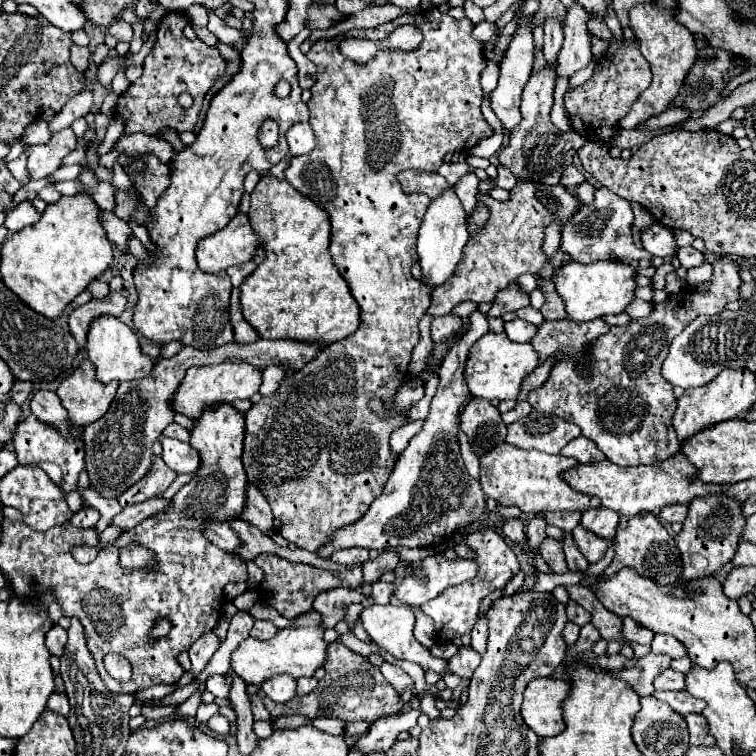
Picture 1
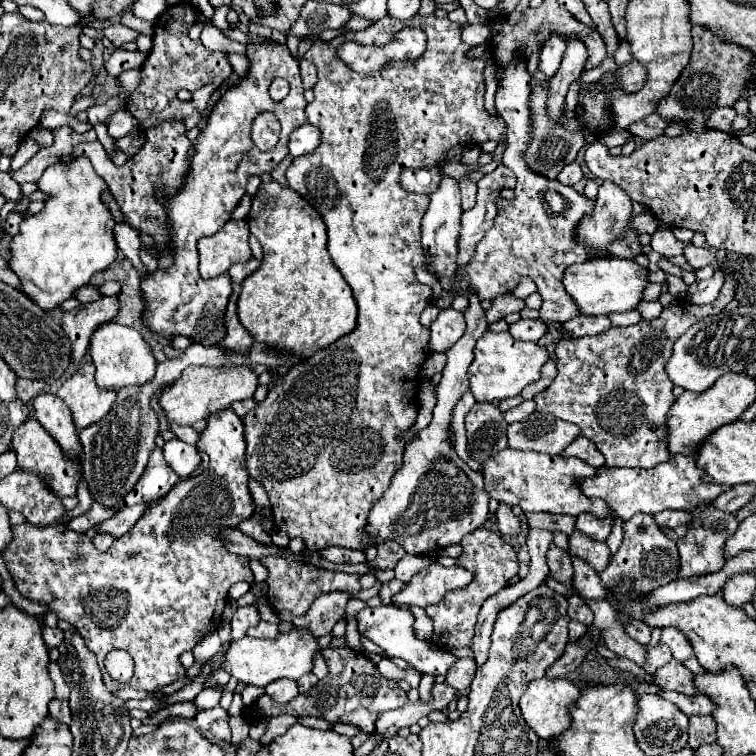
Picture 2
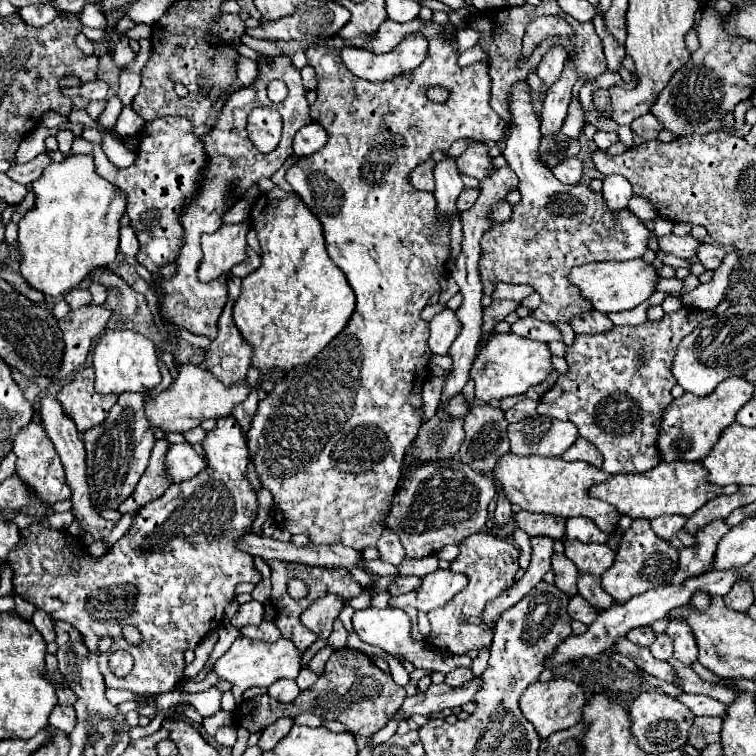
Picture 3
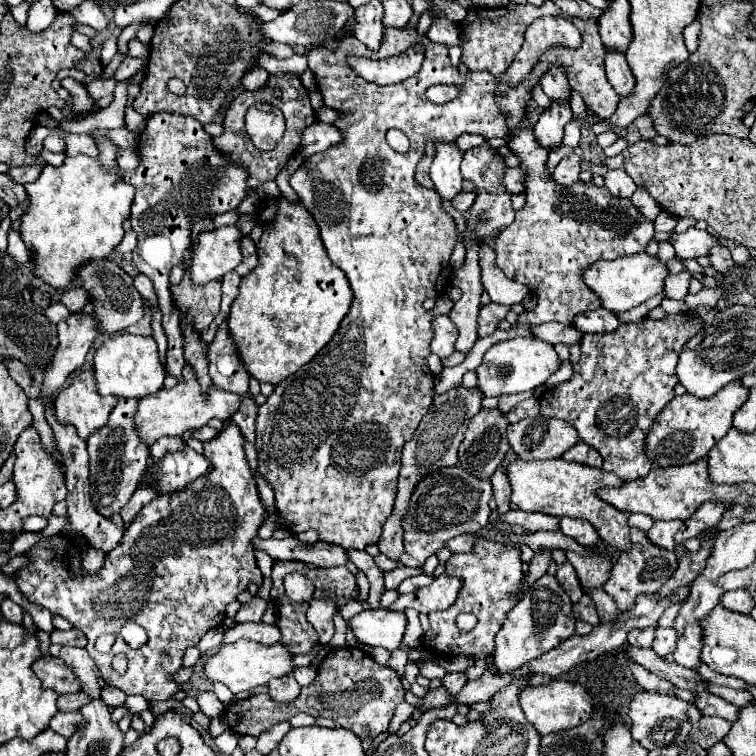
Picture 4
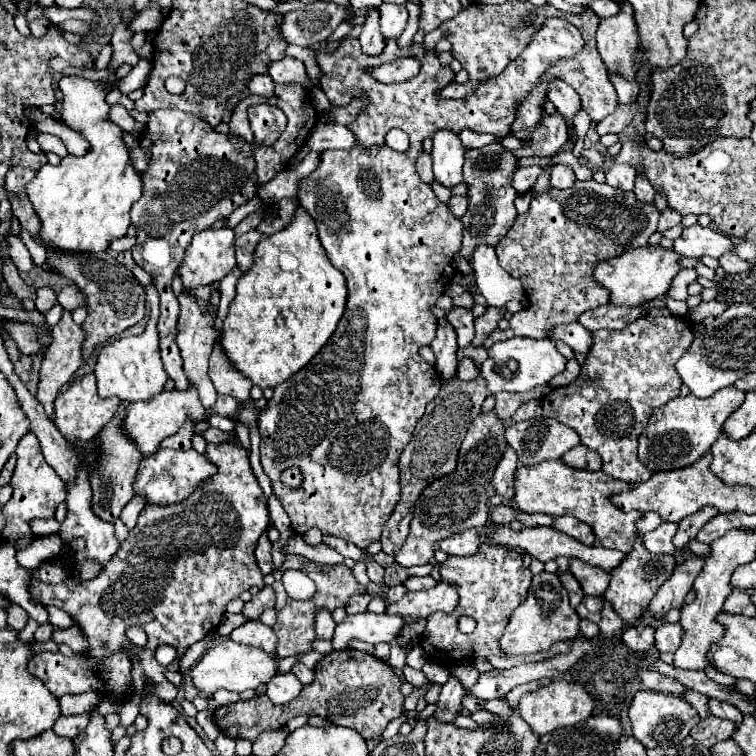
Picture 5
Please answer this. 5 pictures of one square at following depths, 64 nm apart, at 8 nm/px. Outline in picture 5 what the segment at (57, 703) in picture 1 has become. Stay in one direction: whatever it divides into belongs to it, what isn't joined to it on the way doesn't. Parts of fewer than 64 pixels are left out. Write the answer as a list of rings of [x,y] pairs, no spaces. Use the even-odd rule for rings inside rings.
[[[80,714],[80,716],[60,716],[54,724],[54,732],[58,736],[64,736],[64,738],[76,738],[86,726],[90,724],[89,714]]]

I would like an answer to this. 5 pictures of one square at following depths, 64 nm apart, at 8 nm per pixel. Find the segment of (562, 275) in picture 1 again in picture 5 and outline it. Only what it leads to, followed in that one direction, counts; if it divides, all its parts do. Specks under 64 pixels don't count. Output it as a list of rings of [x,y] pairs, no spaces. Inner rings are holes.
[[[642,246],[624,252],[622,256],[616,256],[612,260],[604,260],[596,268],[596,280],[604,284],[604,288],[610,290],[610,302],[628,306],[628,304],[640,304],[640,300],[650,300],[656,296],[664,296],[670,286],[674,276],[682,270],[680,266],[680,254],[674,250],[662,248],[662,246]]]

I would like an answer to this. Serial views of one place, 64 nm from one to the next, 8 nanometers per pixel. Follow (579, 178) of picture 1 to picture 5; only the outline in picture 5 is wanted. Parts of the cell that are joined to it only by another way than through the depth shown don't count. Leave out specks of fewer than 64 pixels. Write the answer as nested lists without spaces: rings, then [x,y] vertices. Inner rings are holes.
[[[556,164],[552,168],[552,174],[550,174],[550,184],[552,188],[570,188],[574,184],[576,176],[572,172],[572,168],[564,166],[564,164]]]

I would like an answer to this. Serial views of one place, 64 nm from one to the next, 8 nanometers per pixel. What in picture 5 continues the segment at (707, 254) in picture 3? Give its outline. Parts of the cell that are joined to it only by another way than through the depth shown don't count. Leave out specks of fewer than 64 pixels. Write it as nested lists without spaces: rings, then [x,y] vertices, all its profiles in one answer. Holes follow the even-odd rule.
[[[726,252],[724,256],[718,258],[720,266],[728,272],[728,274],[740,274],[740,272],[750,272],[754,266],[742,258],[738,258],[734,252]]]

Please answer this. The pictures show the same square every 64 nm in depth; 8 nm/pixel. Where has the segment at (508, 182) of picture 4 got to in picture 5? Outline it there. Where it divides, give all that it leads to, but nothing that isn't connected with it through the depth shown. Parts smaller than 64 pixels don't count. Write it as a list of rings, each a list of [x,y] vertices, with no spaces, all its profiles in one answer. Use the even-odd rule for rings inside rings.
[[[536,164],[536,166],[528,166],[528,168],[520,168],[520,170],[516,170],[516,174],[514,174],[512,186],[524,194],[524,192],[528,192],[528,190],[532,188],[532,184],[536,182],[536,178],[538,178],[542,172],[544,172],[544,166],[538,166],[538,164]]]

